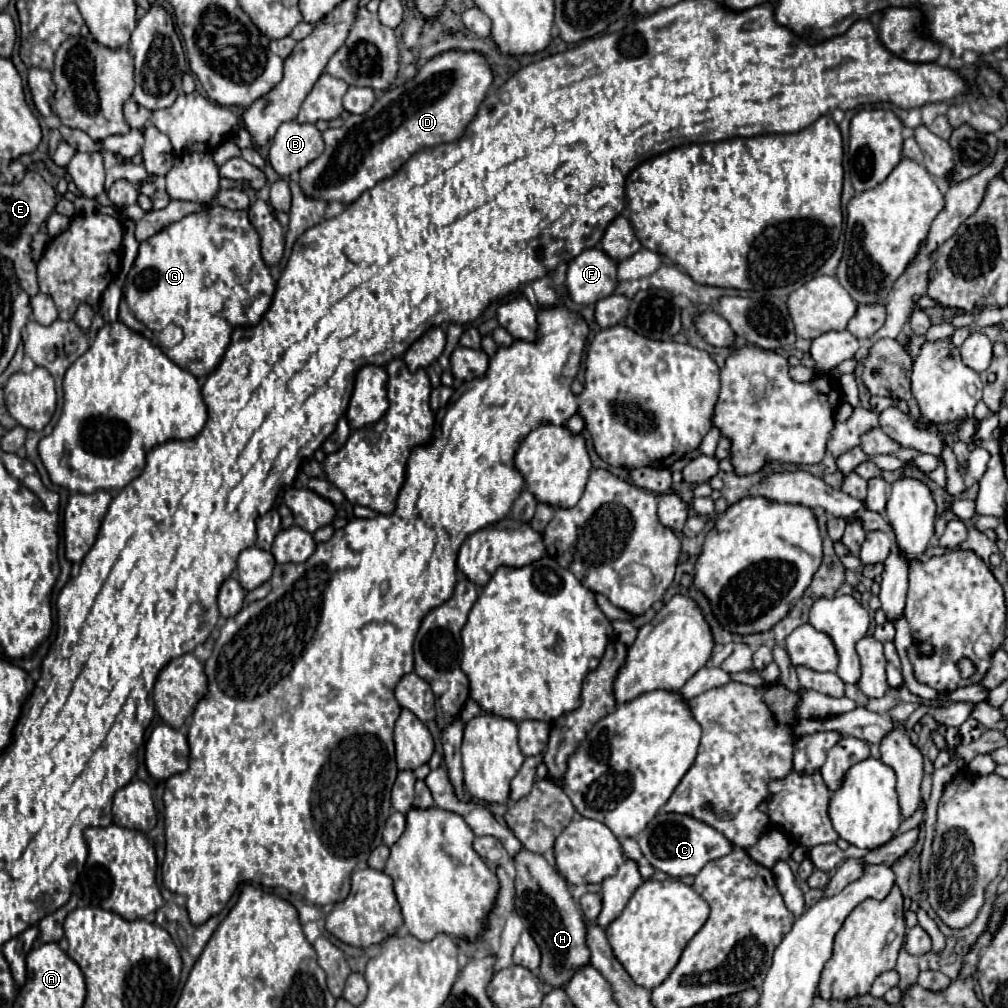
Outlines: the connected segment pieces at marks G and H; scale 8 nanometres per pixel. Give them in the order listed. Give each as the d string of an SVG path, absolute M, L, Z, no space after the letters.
M213 205L211 209L191 213L167 225L139 245L139 255L125 279L123 299L131 313L151 331L163 331L171 323L181 327L185 337L175 349L167 351L167 357L195 377L203 377L219 365L235 327L259 323L271 305L273 293L275 281L269 267L263 265L263 257L259 253L259 233L255 233L247 211L231 211L227 207Z
M523 849L515 857L515 869L515 907L521 921L525 923L525 929L541 949L541 979L553 989L565 987L567 981L571 981L571 973L575 973L579 965L589 965L591 961L591 951L587 949L587 929L579 905L571 897L567 881L543 855Z

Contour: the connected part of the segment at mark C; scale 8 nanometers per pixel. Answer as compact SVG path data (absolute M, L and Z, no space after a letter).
M659 811L655 819L647 825L647 829L641 831L635 839L641 847L643 857L655 869L671 877L697 875L709 861L725 857L727 853L733 851L731 841L727 841L727 837L723 837L723 833L719 833L717 829L711 829L711 825L695 821L695 817L687 817L681 813L665 813L665 811Z

